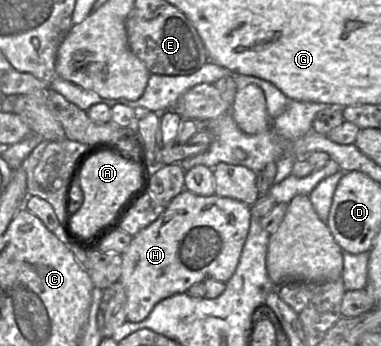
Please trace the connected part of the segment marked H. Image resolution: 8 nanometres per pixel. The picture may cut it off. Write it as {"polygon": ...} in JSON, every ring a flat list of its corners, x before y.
{"polygon":[[183,190,180,194,174,197,166,206,164,212,149,226,142,229,139,233,132,237,128,248,122,253,122,270,119,282,123,286,126,293,126,317,130,322,141,322,148,317,153,307,163,299,171,297,175,294,186,293,187,290,194,284,203,282,206,279,214,279,220,282,228,281,236,270,241,252,246,241,250,228,251,212,250,207,243,202,232,198,220,197,218,195,200,196,191,193,188,190]]}

